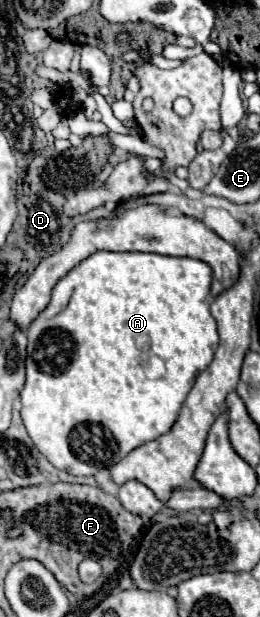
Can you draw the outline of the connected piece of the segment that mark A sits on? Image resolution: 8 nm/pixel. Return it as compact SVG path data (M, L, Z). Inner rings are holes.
M95 252L93 256L85 258L77 268L73 268L65 278L61 278L51 294L49 306L33 320L27 330L27 382L21 390L21 418L23 424L37 444L39 452L59 470L65 470L75 476L93 476L101 468L111 468L119 460L123 460L131 450L143 446L145 442L157 440L159 436L167 434L175 424L181 404L185 402L187 394L193 387L193 380L199 372L203 372L219 344L217 324L209 310L209 288L211 288L211 268L203 260L193 258L175 258L175 256L161 256L151 252Z

